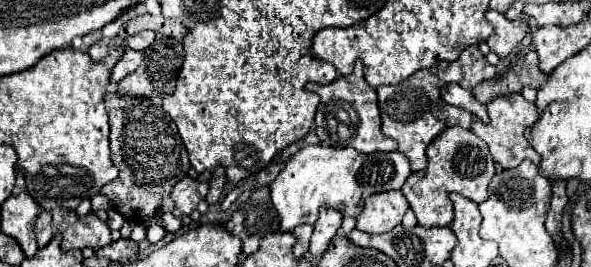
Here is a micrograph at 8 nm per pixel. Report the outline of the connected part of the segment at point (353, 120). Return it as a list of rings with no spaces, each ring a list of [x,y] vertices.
[[[356,62],[354,72],[350,76],[342,76],[326,86],[308,84],[308,90],[320,96],[320,106],[316,112],[316,134],[324,146],[352,146],[362,154],[372,152],[388,152],[396,150],[398,144],[392,138],[386,138],[380,130],[380,110],[376,90],[364,80],[362,64]]]

